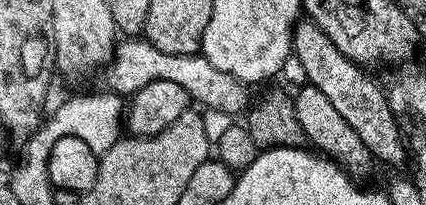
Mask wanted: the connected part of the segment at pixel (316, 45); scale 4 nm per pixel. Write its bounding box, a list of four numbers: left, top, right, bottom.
[291,19,408,165]

